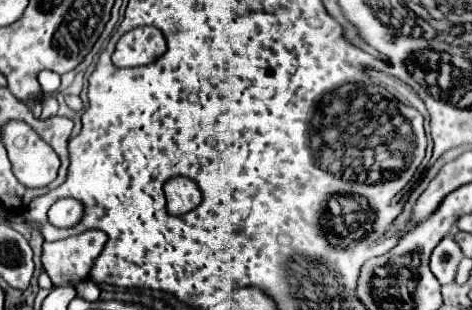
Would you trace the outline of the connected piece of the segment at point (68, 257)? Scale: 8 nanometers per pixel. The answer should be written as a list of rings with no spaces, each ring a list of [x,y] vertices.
[[[89,230],[65,241],[45,241],[41,255],[43,269],[55,285],[77,285],[85,281],[93,259],[106,241],[107,235],[99,230]]]

